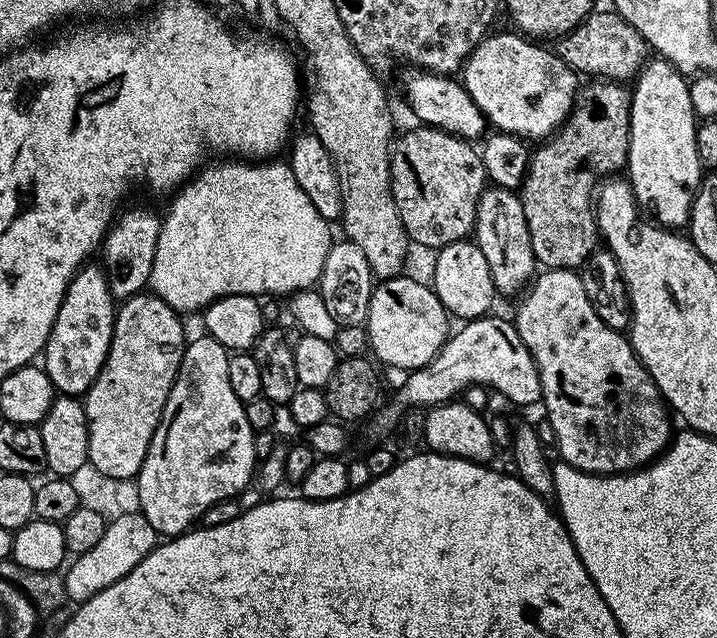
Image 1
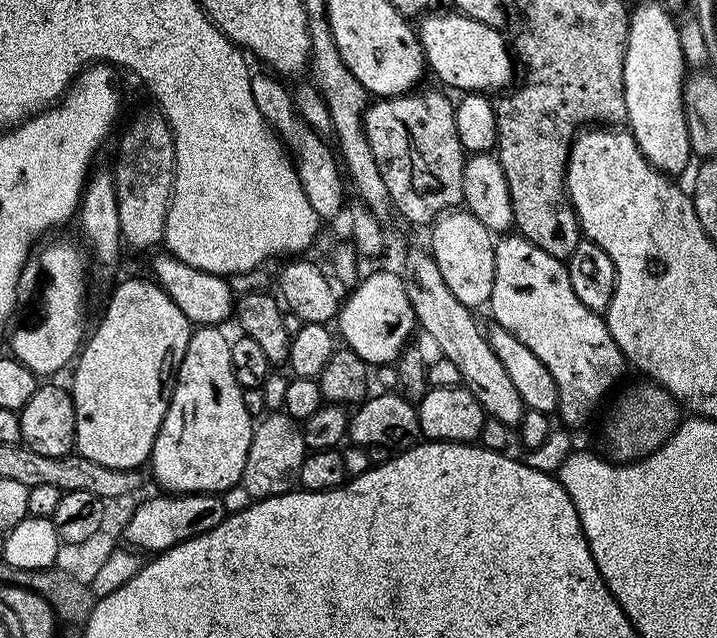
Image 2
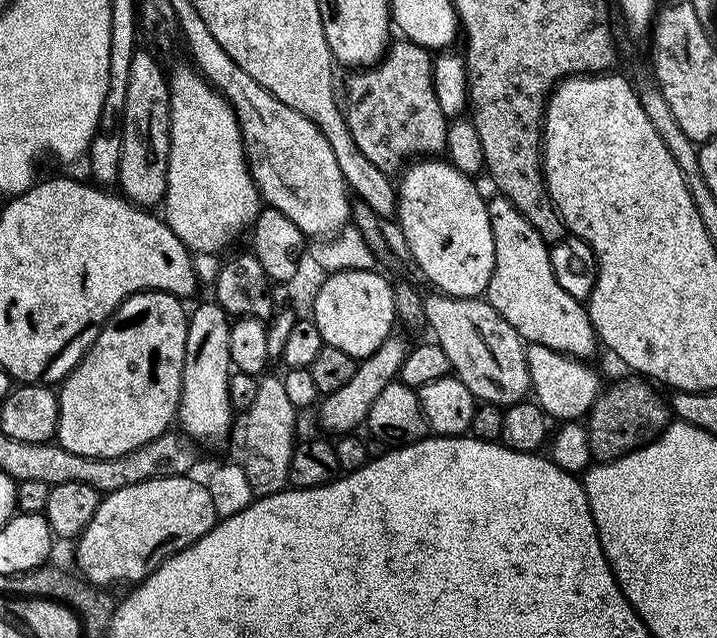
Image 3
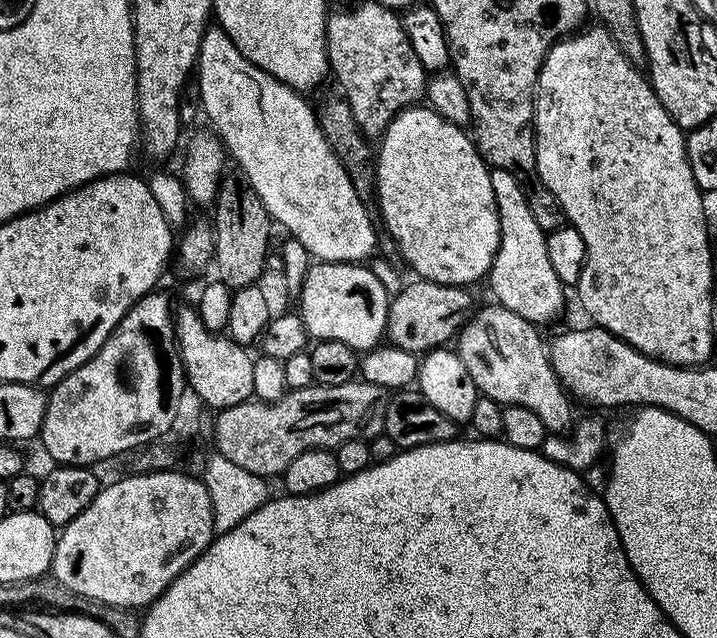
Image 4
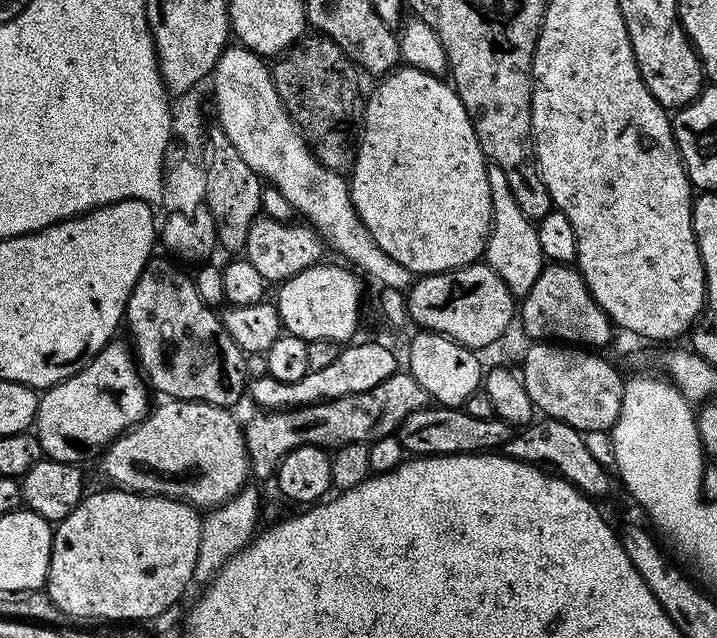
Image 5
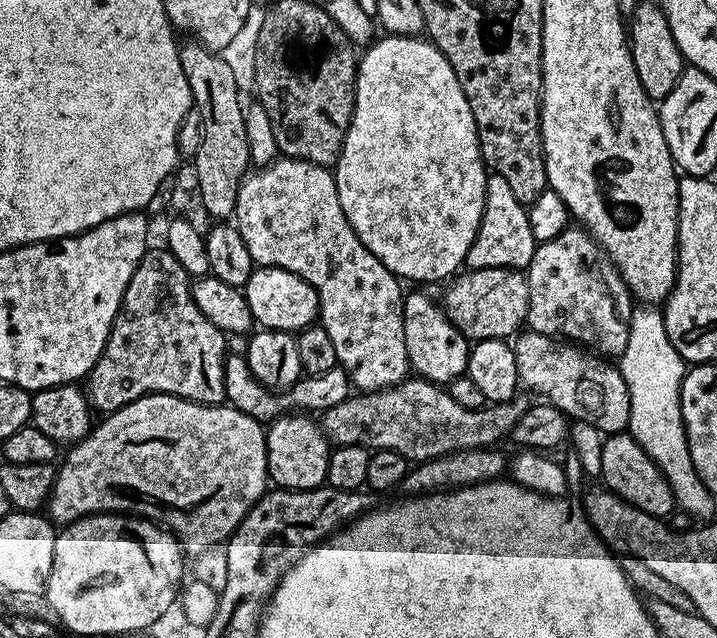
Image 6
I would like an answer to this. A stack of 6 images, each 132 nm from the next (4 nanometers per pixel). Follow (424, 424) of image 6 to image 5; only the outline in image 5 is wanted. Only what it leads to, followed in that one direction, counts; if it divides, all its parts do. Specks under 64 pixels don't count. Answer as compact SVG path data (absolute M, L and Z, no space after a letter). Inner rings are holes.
M398 370L393 376L386 378L386 382L378 382L378 386L374 386L374 390L351 392L349 396L343 396L337 400L319 400L317 404L301 408L287 408L281 412L261 411L256 414L260 416L254 417L249 424L243 425L251 475L253 477L275 477L276 467L280 465L282 458L286 458L286 454L290 454L290 450L298 450L302 446L331 450L347 444L368 444L378 438L386 438L393 435L399 429L400 423L410 414L414 414L414 410L429 407L429 404L430 397L426 394L426 390L422 390L422 386L418 386L412 373L407 370Z

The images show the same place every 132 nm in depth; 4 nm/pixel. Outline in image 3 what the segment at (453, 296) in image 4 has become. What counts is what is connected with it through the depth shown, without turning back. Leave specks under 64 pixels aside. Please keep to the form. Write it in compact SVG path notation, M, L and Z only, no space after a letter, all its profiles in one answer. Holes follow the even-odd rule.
M393 334L382 342L380 349L374 354L363 357L354 370L354 378L346 382L346 386L327 393L319 401L320 424L328 432L333 432L333 437L339 438L345 434L357 431L356 427L363 425L370 414L370 406L374 406L374 398L386 390L399 377L400 368L404 359L408 357L410 344L407 344L399 334Z

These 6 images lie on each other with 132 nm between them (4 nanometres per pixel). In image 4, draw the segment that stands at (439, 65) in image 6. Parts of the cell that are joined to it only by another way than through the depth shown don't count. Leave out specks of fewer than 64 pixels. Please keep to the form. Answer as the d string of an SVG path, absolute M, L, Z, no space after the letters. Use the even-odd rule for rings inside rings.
M413 106L402 109L389 122L378 141L375 203L380 203L383 227L400 248L403 263L416 271L417 277L439 284L473 286L485 279L498 254L500 223L494 202L492 174L480 151L463 127L440 117L432 107Z

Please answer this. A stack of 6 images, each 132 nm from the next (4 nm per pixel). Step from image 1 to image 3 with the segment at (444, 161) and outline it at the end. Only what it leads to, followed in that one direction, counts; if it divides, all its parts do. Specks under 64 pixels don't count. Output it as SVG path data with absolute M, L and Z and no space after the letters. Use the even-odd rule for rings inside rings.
M396 38L389 43L388 51L377 64L351 73L352 77L348 80L348 104L346 100L348 129L350 134L354 134L354 142L358 142L358 150L362 150L362 154L366 154L366 158L370 158L370 162L374 162L378 170L392 174L396 167L399 169L417 158L439 157L446 149L450 120L438 106L432 81L433 59L433 53L429 49Z

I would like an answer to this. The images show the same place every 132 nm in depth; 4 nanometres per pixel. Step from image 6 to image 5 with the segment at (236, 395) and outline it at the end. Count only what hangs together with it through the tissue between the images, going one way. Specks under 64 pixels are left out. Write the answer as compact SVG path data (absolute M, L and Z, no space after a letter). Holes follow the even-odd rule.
M349 343L341 347L338 358L325 366L323 370L309 370L298 382L278 382L269 375L257 376L247 385L246 392L257 404L257 409L269 412L281 412L287 408L301 408L317 404L319 400L337 400L349 396L351 392L374 390L378 382L386 382L386 378L398 371L396 356L384 344Z

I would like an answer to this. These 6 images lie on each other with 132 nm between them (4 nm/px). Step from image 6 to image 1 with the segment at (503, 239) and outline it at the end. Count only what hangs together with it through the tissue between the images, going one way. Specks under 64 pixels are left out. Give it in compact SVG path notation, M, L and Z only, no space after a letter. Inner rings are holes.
M570 268L541 271L519 300L514 323L526 350L530 350L538 366L542 408L548 411L545 413L550 426L554 426L559 459L578 470L601 476L631 472L653 463L674 436L668 421L669 409L637 358L629 337L623 331L606 326L606 322L594 314L594 306L590 306L590 298L586 298L586 290L580 281L580 272Z

